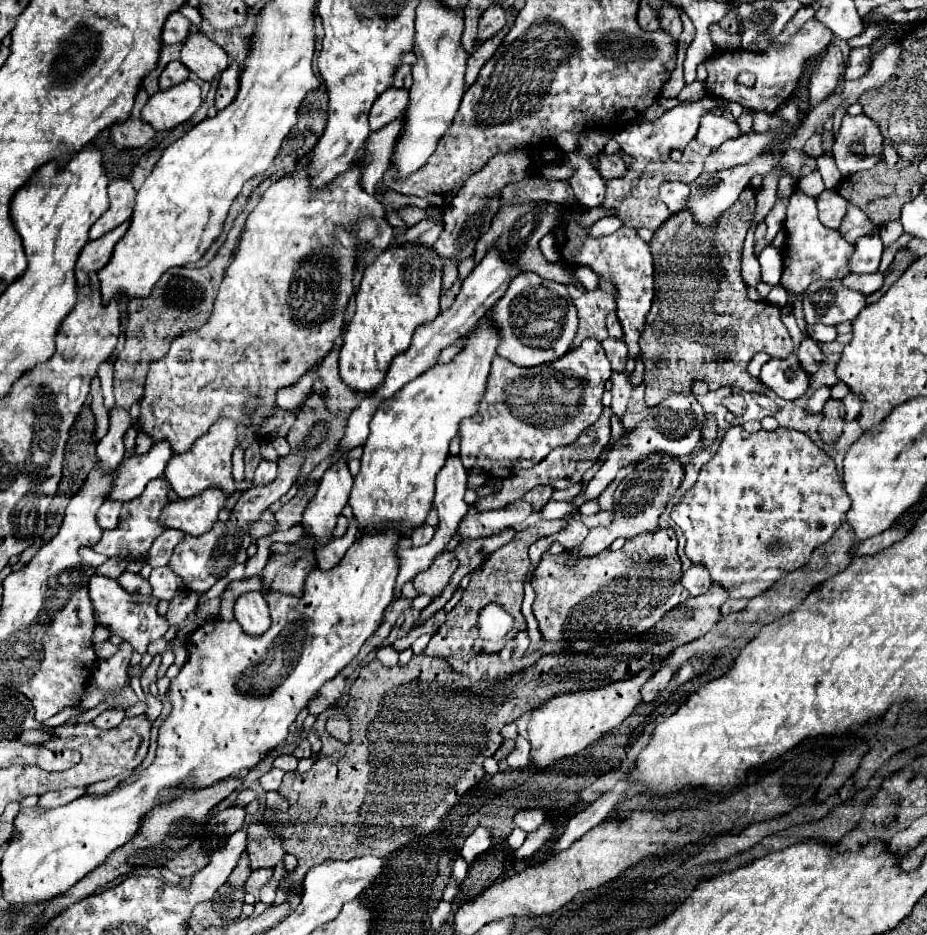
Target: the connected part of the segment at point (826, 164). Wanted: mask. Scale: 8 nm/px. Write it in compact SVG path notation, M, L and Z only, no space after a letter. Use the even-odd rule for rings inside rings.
M831 155L819 157L817 159L817 169L819 169L819 173L821 173L823 181L825 181L825 187L827 189L835 189L837 183L839 183L839 179L841 179L841 173L839 173L833 157Z

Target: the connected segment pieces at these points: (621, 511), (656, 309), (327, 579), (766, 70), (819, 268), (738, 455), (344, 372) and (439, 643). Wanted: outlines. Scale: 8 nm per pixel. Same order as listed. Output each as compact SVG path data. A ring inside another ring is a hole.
M649 455L651 459L645 459L637 463L637 467L629 467L625 479L617 485L613 493L613 521L609 527L593 527L585 541L573 549L571 559L575 557L591 557L601 553L605 547L609 547L617 537L633 537L641 531L653 531L659 527L659 517L669 503L669 499L675 495L675 491L681 487L681 481L685 477L683 465L679 459L671 459L669 455Z
M745 187L737 203L721 215L717 239L711 249L707 241L701 239L703 235L695 229L689 211L671 215L661 225L661 229L655 231L649 243L655 259L655 301L647 315L649 327L639 339L639 347L645 359L645 403L649 407L657 405L667 393L689 393L693 379L703 379L709 383L709 389L737 385L749 393L767 395L769 389L761 387L761 381L747 373L749 361L759 351L765 351L771 357L779 359L787 357L793 351L791 335L781 323L781 309L771 303L753 303L747 299L747 285L741 277L741 251L753 217L755 193L753 189ZM677 255L693 257L679 263ZM699 255L719 257L725 269L727 289L717 289L713 293L709 309L699 309Z
M359 533L333 569L321 571L315 567L311 575L305 577L305 593L301 599L281 595L281 591L265 595L271 613L271 627L265 635L249 635L241 631L235 619L225 621L221 617L211 617L199 625L187 641L189 657L185 665L179 675L171 679L173 711L159 727L155 761L137 777L119 783L109 793L79 797L45 813L37 811L37 807L21 811L15 817L19 841L9 843L1 861L1 889L5 901L11 903L13 909L23 909L35 901L49 901L51 897L65 893L137 833L143 815L157 805L157 793L161 789L177 785L189 773L195 773L195 789L209 787L221 779L239 775L241 769L255 767L269 749L283 743L297 713L307 707L307 701L313 699L327 681L353 661L367 637L371 637L381 625L383 613L393 601L399 543L401 539L393 539L393 535Z
M811 19L801 27L801 31L795 35L795 39L789 45L785 45L783 49L769 49L769 51L763 51L763 53L735 49L735 51L715 53L713 57L709 57L705 61L705 67L707 67L705 87L707 87L707 93L713 95L713 97L737 101L745 109L773 113L785 99L789 99L789 95L797 87L797 81L799 81L801 73L803 73L805 61L811 55L819 55L829 45L831 39L833 39L833 33L819 19ZM743 71L753 73L757 77L753 87L745 87L745 85L741 85L737 81L739 73L743 73Z
M795 191L789 199L787 207L787 219L785 219L785 253L783 253L783 275L781 285L791 293L803 293L807 291L809 283L817 279L841 279L849 273L847 261L853 253L853 245L841 239L837 231L829 231L819 219L817 219L817 203L813 197L803 195L801 191Z
M733 425L721 439L711 461L701 467L697 483L673 507L671 519L685 533L687 557L693 563L703 563L713 583L723 585L733 599L751 599L765 593L791 571L803 567L813 549L833 537L849 507L849 495L843 489L833 459L805 433L785 427L747 433L743 427Z
M393 243L365 267L359 291L355 295L357 309L345 329L343 347L339 353L341 379L351 391L375 391L395 355L407 351L413 331L435 319L439 309L443 279L443 259L419 243Z
M545 521L543 525L533 525L527 527L527 531L519 531L515 535L515 539L511 543L507 543L505 547L497 549L491 559L487 559L483 563L483 567L479 567L477 571L471 573L471 581L467 585L467 589L463 591L461 601L455 605L455 609L451 613L447 613L447 621L439 627L439 631L431 637L431 641L425 647L425 655L429 657L437 657L437 659L463 659L469 661L473 657L479 655L479 651L483 649L483 653L495 653L491 649L485 649L485 641L481 645L479 639L479 629L477 629L477 615L479 609L487 603L499 603L503 605L513 617L515 617L515 627L509 631L509 635L503 639L503 643L515 639L515 635L519 631L527 631L527 623L525 617L521 615L521 603L523 603L523 579L529 571L529 555L527 549L531 543L535 543L537 539L545 537L545 535L553 535L557 531L565 529L565 523L561 521Z

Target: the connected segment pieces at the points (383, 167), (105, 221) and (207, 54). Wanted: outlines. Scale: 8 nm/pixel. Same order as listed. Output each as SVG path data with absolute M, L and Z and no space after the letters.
M403 117L395 119L393 123L385 125L383 129L375 131L369 135L367 143L365 143L365 167L363 167L363 175L361 175L361 183L363 189L367 193L375 191L375 185L381 181L381 175L389 169L389 159L393 153L393 143L397 141L397 135L401 133L401 125Z
M113 179L109 183L109 209L97 219L97 223L89 231L89 239L99 239L121 223L129 221L135 207L135 189L127 179Z
M193 33L187 37L179 61L203 81L213 81L215 75L225 71L229 65L227 53L203 33Z

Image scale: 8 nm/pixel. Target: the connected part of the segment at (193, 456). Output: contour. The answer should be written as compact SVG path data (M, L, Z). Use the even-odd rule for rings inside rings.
M221 417L201 439L193 443L193 447L181 455L171 455L167 469L165 469L165 479L173 487L173 491L181 497L193 497L199 495L207 487L221 487L225 493L235 493L237 483L231 477L231 453L237 443L237 425L229 417Z

